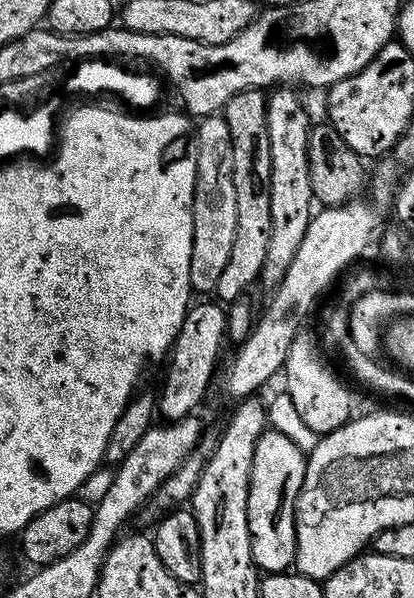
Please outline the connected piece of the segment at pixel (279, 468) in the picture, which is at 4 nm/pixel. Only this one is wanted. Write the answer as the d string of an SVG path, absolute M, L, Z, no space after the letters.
M267 428L255 444L247 492L247 528L253 565L258 571L285 572L293 563L296 547L292 541L281 542L281 530L277 527L277 521L281 518L281 509L284 508L285 501L287 506L287 503L296 499L301 491L306 461L306 451L300 450L278 430Z

